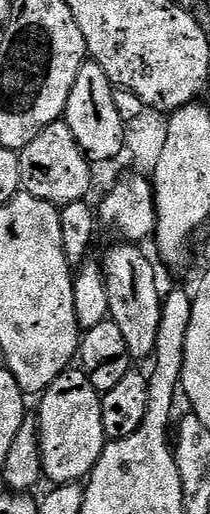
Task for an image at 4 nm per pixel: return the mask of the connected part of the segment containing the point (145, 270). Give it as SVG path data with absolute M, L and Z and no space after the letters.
M137 244L120 245L111 247L105 254L105 262L100 263L109 300L109 318L119 324L119 332L123 332L123 340L127 340L130 359L149 360L155 352L155 339L159 337L163 289L157 283L157 270L152 260L141 251L142 247Z

